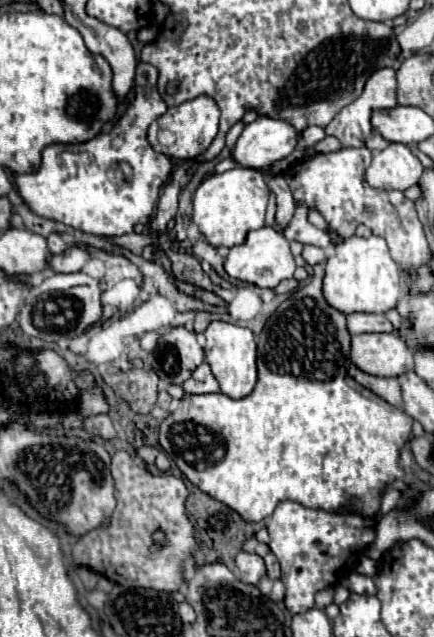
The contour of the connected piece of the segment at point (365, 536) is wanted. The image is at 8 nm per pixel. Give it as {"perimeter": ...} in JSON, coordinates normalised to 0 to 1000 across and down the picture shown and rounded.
{"perimeter":[[[647,786],[638,793],[638,799],[629,802],[629,808],[615,818],[615,830],[620,830],[620,862],[634,868],[643,887],[647,887],[647,912],[661,922],[657,931],[657,953],[666,956],[671,965],[689,965],[689,962],[707,962],[712,956],[726,953],[726,931],[753,922],[772,922],[781,918],[800,900],[809,896],[809,890],[818,887],[823,874],[836,871],[836,865],[859,852],[864,846],[864,818],[850,812],[836,812],[827,805],[753,805],[744,799],[712,799],[694,790],[680,786]]]}

